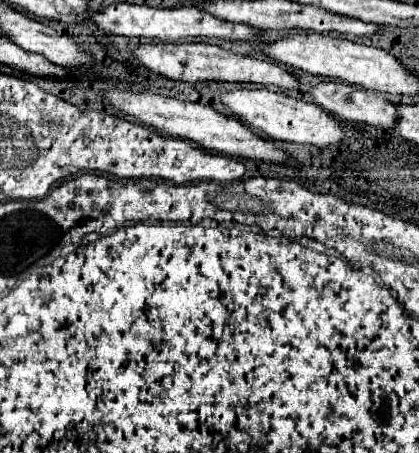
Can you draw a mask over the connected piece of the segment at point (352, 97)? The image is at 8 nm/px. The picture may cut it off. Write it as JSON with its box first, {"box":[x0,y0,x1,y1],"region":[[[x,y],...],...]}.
{"box":[308,79,396,129],"region":[[[334,79],[314,83],[308,93],[310,93],[310,97],[314,99],[314,103],[316,103],[318,107],[322,107],[322,109],[328,111],[328,113],[338,115],[340,119],[368,123],[368,125],[376,125],[376,127],[380,127],[380,129],[392,129],[392,127],[394,127],[396,109],[394,109],[394,105],[392,105],[388,99],[384,99],[382,95],[364,91],[364,89],[358,89],[356,85],[350,85],[350,83],[344,83],[344,81],[334,81]]]}

